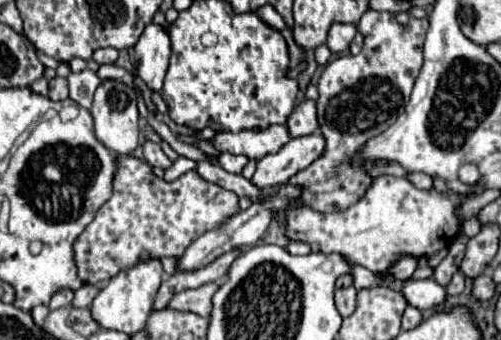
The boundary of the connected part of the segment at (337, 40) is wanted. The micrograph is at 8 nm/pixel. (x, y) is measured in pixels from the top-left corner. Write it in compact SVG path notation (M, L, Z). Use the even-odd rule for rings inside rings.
M333 23L329 27L329 33L327 33L327 47L333 53L343 53L343 51L347 51L347 47L353 41L355 33L357 33L355 31L355 25L349 25L349 23Z

